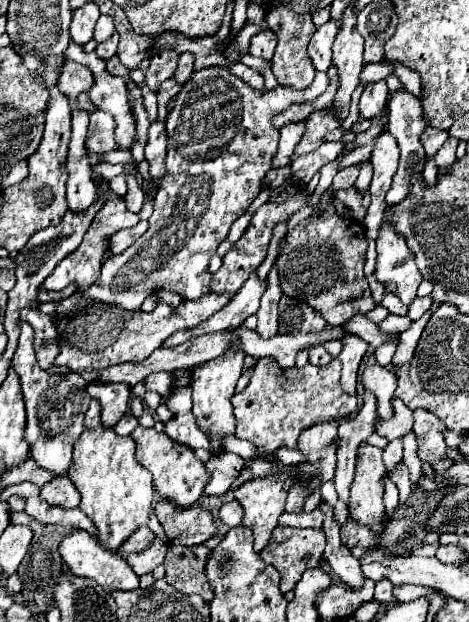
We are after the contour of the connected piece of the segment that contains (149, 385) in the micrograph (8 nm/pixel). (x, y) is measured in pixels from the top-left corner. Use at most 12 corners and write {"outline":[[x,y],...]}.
{"outline":[[149,374],[143,384],[161,394],[161,404],[171,398],[175,374]]}

